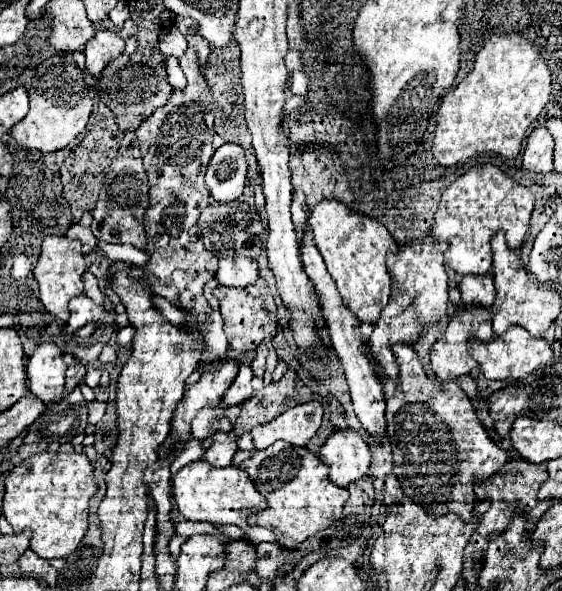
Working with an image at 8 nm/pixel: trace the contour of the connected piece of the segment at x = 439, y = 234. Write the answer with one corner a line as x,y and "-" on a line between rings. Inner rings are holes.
476,165
462,177
458,177
442,193
432,233
436,239
450,241
450,247
444,255
448,265
456,273
484,275
491,273
490,241
494,233
498,229
504,229
508,245
512,249
518,249
528,231
532,209
534,209
534,195
524,185
518,185
496,165

